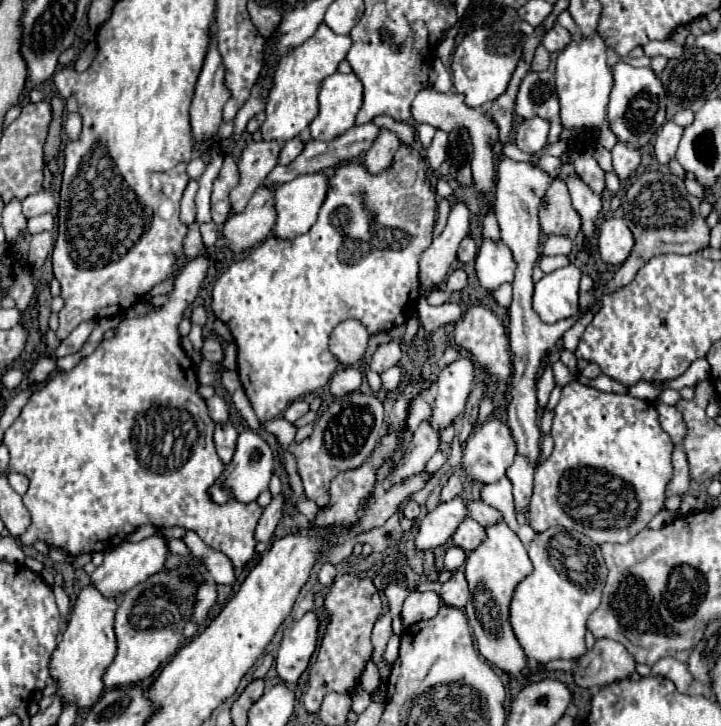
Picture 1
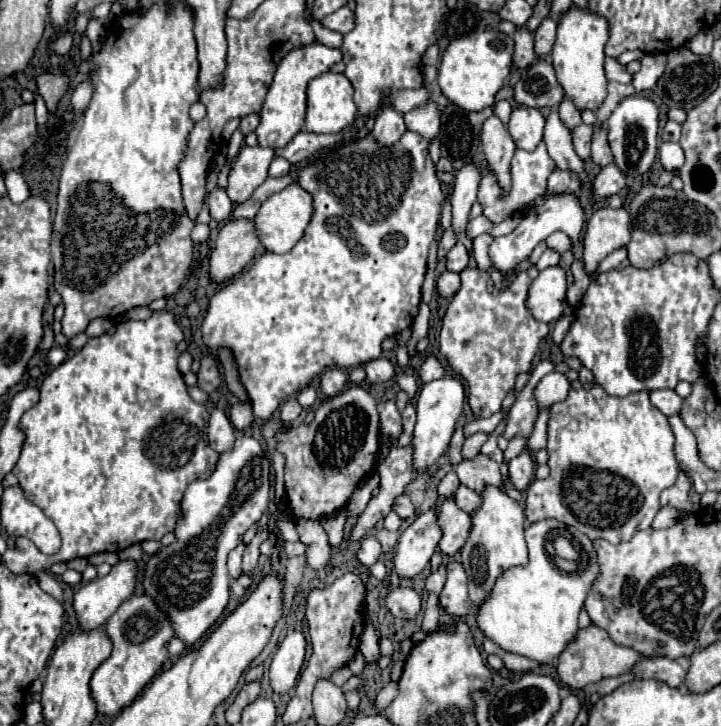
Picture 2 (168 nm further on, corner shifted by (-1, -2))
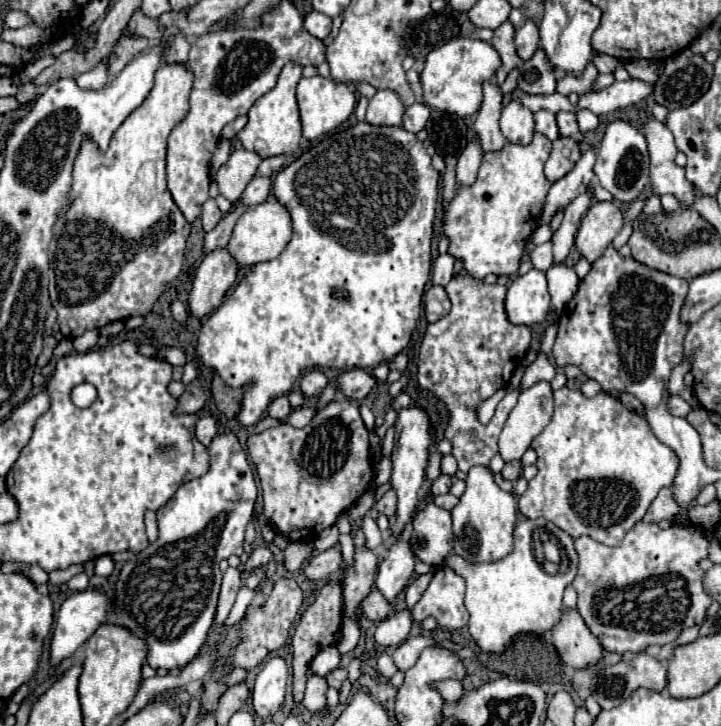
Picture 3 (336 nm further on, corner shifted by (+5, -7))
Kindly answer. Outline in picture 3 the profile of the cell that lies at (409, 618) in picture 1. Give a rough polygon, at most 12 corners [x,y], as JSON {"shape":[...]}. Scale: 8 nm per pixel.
{"shape":[[376,589],[360,601],[360,615],[374,623],[392,611]]}

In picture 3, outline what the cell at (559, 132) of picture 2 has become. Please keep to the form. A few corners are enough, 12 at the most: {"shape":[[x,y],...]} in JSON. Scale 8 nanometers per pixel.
{"shape":[[548,109],[534,113],[536,131],[550,141],[558,139],[554,113]]}

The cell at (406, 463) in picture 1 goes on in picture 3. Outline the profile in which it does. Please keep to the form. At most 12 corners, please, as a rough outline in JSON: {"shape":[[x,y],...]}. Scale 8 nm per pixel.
{"shape":[[336,549],[316,553],[304,567],[310,581],[336,573],[342,555]]}

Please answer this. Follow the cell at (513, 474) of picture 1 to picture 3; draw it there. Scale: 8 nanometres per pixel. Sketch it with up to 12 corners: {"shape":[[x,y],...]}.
{"shape":[[508,461],[500,471],[512,483],[522,473],[520,461]]}

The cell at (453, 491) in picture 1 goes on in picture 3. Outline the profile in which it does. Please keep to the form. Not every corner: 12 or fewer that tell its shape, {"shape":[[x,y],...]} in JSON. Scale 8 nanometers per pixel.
{"shape":[[440,475],[432,483],[432,495],[450,491],[450,477]]}

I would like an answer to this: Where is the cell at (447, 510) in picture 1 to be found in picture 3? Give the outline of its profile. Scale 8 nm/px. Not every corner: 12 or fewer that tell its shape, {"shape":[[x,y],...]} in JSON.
{"shape":[[396,541],[378,565],[376,589],[394,601],[414,573],[408,541]]}

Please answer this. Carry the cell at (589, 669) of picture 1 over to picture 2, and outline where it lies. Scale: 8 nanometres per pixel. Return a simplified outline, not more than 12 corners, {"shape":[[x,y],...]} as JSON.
{"shape":[[598,626],[560,654],[564,684],[582,690],[632,670],[638,652]]}

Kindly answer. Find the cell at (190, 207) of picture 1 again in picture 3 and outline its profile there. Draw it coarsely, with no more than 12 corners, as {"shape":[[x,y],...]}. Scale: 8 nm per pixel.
{"shape":[[290,1],[258,29],[224,19],[190,49],[190,111],[168,135],[168,191],[188,223],[210,197],[222,127],[324,43]]}

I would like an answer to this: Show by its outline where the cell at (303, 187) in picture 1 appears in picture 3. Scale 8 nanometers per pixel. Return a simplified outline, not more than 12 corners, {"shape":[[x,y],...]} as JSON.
{"shape":[[274,197],[250,207],[226,249],[240,267],[276,259],[292,219]]}

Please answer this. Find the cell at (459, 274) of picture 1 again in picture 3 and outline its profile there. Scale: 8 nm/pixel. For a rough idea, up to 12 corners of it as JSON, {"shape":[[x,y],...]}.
{"shape":[[430,287],[424,293],[428,323],[450,311],[444,287]]}

